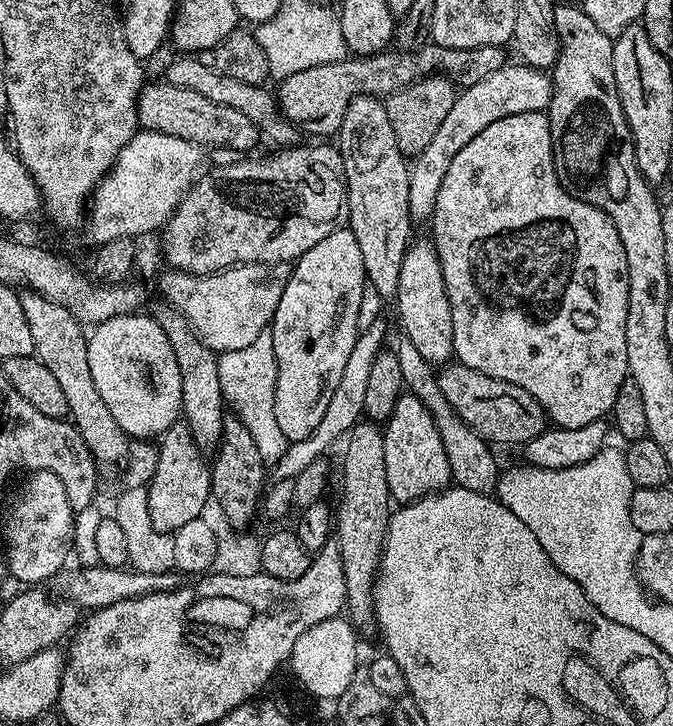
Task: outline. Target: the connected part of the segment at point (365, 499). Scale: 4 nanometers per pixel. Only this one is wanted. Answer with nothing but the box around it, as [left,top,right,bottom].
[334,422,390,585]

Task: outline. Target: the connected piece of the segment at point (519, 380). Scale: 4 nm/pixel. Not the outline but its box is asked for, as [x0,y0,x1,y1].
[430,112,629,428]

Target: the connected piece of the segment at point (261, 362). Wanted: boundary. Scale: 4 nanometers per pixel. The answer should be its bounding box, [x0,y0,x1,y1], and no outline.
[218,330,289,462]

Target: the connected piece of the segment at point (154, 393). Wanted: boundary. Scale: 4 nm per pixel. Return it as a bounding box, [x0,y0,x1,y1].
[86,315,182,437]

